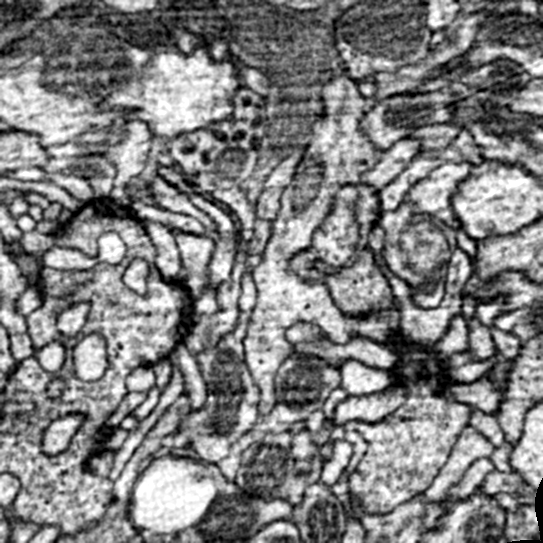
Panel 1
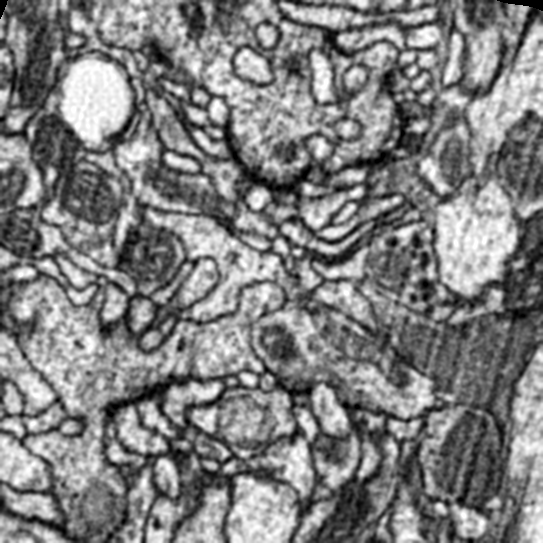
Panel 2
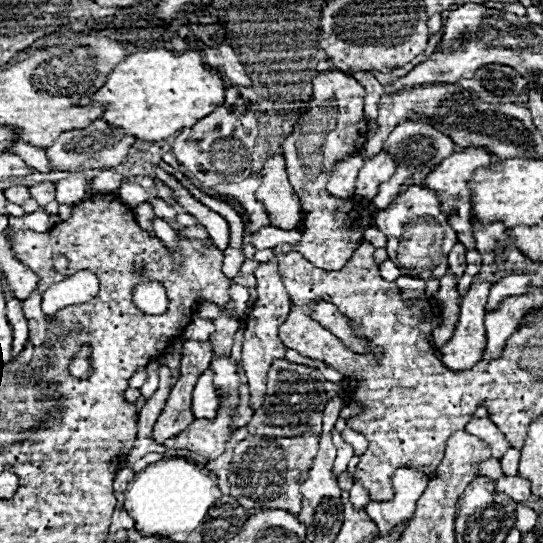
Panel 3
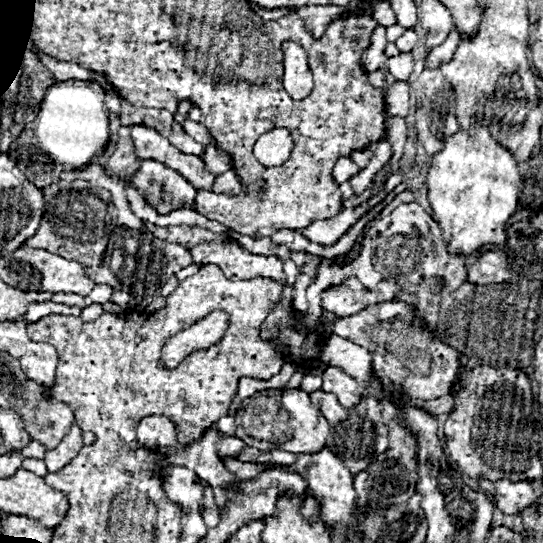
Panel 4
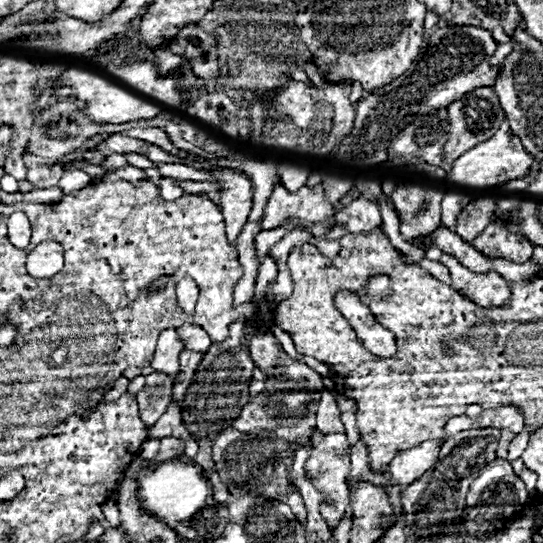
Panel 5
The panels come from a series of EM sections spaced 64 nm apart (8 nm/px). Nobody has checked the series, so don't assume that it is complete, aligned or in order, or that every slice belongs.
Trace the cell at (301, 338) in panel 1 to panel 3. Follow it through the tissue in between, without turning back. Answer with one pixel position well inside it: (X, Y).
(411, 403)

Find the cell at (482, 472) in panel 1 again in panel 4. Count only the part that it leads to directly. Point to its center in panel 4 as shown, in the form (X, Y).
(34, 450)

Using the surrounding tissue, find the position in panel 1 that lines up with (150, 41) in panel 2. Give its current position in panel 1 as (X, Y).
(97, 465)

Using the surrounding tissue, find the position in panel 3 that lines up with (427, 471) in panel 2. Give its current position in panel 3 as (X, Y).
(405, 57)

